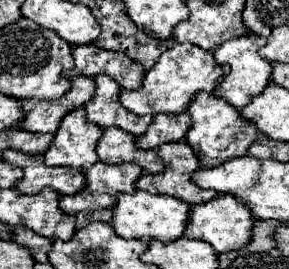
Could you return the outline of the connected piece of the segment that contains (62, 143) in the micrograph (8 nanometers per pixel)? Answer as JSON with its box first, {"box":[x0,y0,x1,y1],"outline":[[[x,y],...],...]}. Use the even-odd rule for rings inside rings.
{"box":[42,108,102,168],"outline":[[[76,108],[68,112],[58,130],[54,132],[54,140],[48,150],[42,154],[46,166],[68,166],[68,168],[86,168],[98,162],[94,154],[94,146],[102,136],[102,128],[86,122],[84,108]]]}

